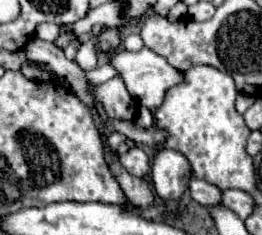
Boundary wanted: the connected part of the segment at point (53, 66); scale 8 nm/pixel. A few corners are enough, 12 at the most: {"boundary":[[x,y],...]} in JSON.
{"boundary":[[28,40],[28,60],[68,78],[72,90],[90,106],[104,136],[94,98],[88,94],[84,70],[64,56],[54,42]]}

